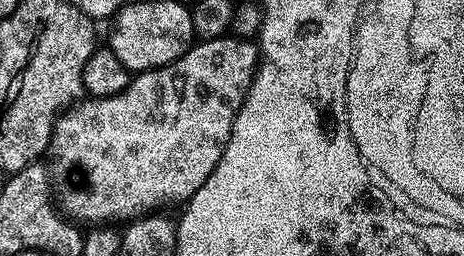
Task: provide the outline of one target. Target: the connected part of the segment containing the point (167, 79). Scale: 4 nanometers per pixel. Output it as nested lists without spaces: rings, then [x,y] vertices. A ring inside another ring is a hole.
[[[222,37],[204,39],[196,42],[183,56],[169,65],[159,67],[156,71],[138,72],[132,78],[131,84],[121,93],[117,93],[113,97],[105,97],[104,99],[88,98],[85,102],[74,106],[71,110],[61,115],[56,120],[55,132],[51,135],[51,146],[49,148],[51,163],[49,162],[49,170],[53,180],[53,191],[57,196],[58,202],[61,204],[62,210],[72,220],[80,221],[79,219],[84,219],[87,225],[103,225],[108,221],[119,221],[115,219],[125,219],[124,221],[136,220],[140,216],[150,215],[158,209],[163,209],[166,203],[186,204],[187,200],[193,197],[193,193],[197,193],[197,189],[201,189],[201,185],[205,185],[205,181],[209,177],[209,173],[213,173],[217,161],[221,161],[238,113],[242,110],[248,93],[251,92],[255,72],[260,63],[260,44],[252,41],[250,38]]]

